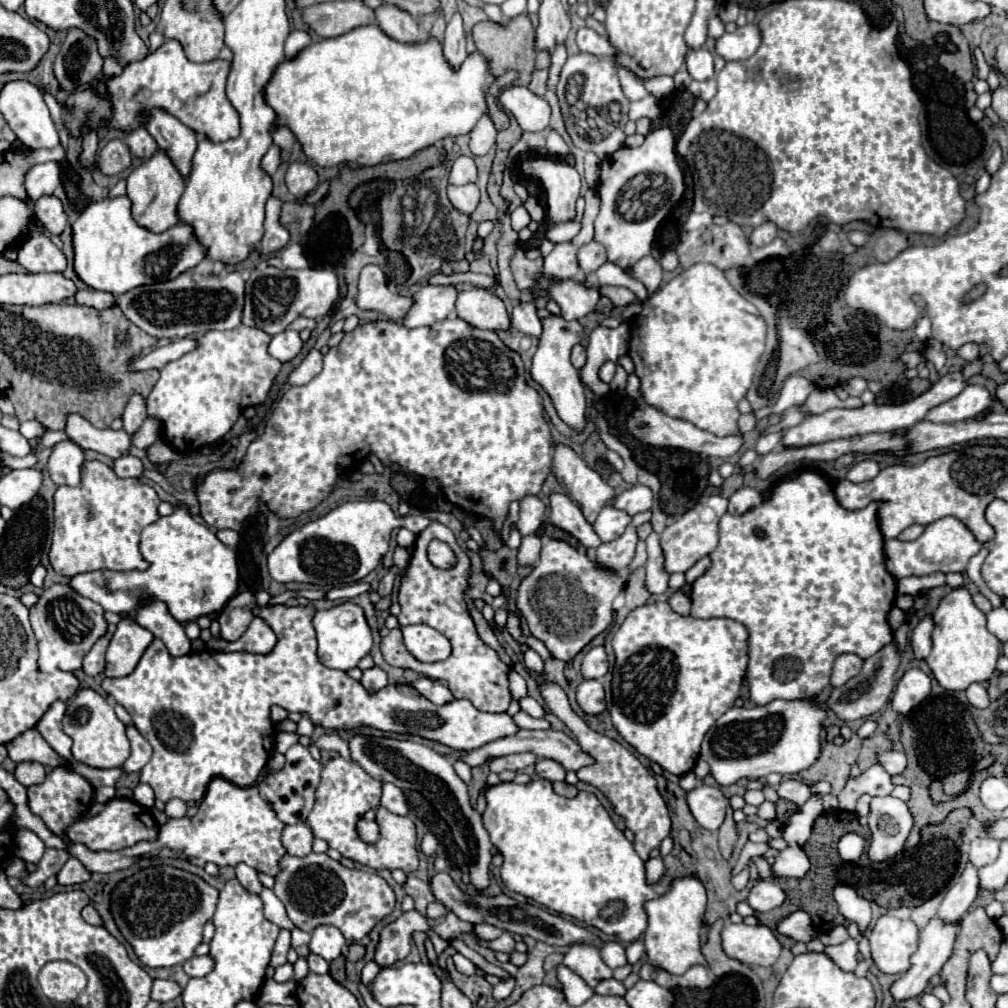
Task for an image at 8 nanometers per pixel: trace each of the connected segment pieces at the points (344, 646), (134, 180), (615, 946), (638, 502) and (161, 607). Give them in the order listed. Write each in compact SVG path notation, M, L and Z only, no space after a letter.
M343 602L337 604L333 608L325 608L319 610L313 618L313 626L317 630L317 656L319 662L327 668L337 668L337 670L351 670L357 666L357 662L369 654L371 646L373 646L373 638L371 638L371 628L365 620L363 608L353 604L353 602Z
M163 150L153 154L145 164L137 166L127 178L127 198L131 200L131 214L135 216L135 222L151 232L165 232L167 228L173 228L179 222L175 210L183 194L183 188L185 182L167 158L167 154Z
M603 942L603 946L600 948L600 955L610 968L618 967L616 966L618 964L627 964L625 948L619 942Z
M633 484L629 490L621 492L617 498L615 498L615 508L621 508L625 510L627 514L635 516L637 512L643 512L643 510L649 510L653 504L653 492L649 490L649 486L643 486L643 484Z
M149 604L143 608L143 612L135 614L135 620L155 638L163 640L171 656L183 656L191 652L191 642L183 630L183 624L179 624L171 612L167 612L167 604Z

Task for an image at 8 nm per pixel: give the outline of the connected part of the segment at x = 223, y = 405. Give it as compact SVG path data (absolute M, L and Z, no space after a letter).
M237 326L227 332L211 330L199 338L199 348L183 354L179 360L169 362L161 368L159 382L155 384L153 392L147 398L147 414L161 420L165 440L173 444L175 450L187 452L187 450L219 440L231 430L231 426L235 424L243 408L265 402L267 392L281 368L281 362L267 354L269 342L271 342L271 336L259 328Z

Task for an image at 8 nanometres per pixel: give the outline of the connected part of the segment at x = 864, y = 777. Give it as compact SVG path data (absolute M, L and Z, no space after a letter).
M875 764L873 768L861 772L859 776L851 778L851 788L849 788L849 796L845 794L845 788L841 790L841 794L837 796L839 800L839 808L841 810L853 810L857 804L857 798L861 794L869 794L869 796L887 796L892 793L894 784L892 777L881 768L881 764Z

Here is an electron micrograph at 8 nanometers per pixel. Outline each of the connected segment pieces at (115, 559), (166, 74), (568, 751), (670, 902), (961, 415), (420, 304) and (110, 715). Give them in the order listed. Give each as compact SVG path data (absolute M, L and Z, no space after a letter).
M83 462L81 484L75 488L59 486L55 492L55 532L49 552L53 570L61 576L95 570L143 570L147 560L139 552L139 534L145 526L159 520L157 492L139 478L119 478L101 462Z
M165 40L163 46L159 46L155 52L149 52L143 60L131 62L121 74L107 78L103 82L103 94L95 86L69 92L61 110L63 126L71 138L83 138L87 132L97 128L131 132L143 126L143 108L163 108L209 140L223 142L235 138L239 136L239 114L235 108L231 108L231 102L225 96L229 70L231 62L219 58L195 64L187 60L177 40Z
M519 730L515 736L505 736L505 738L499 738L499 740L493 740L491 744L485 744L483 748L477 748L473 752L463 752L459 756L459 760L467 762L469 766L479 766L491 758L497 758L497 756L509 756L509 754L519 754L519 752L535 752L537 758L551 758L555 762L559 762L565 770L579 770L587 764L591 764L591 754L583 752L579 748L579 744L569 738L565 732L557 732L557 730Z
M697 878L675 880L667 894L649 900L645 904L649 916L649 926L645 930L647 962L655 970L667 970L669 974L685 974L691 966L697 964L709 968L705 956L701 954L701 944L699 944L699 930L703 924L705 904L707 904L707 894Z
M969 384L959 396L955 396L949 402L943 402L931 412L927 412L925 420L931 420L935 424L951 424L959 420L969 420L981 414L985 408L989 408L993 402L991 394L979 386L979 384Z
M455 284L447 286L421 286L415 292L415 304L411 306L409 314L405 316L405 326L431 326L439 320L445 320L455 312L455 300L457 300L457 288Z
M79 690L69 702L63 718L63 732L73 740L73 758L93 768L121 768L129 758L125 724L115 716L107 698L95 690Z

